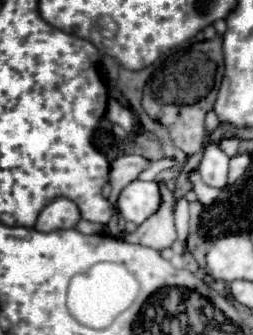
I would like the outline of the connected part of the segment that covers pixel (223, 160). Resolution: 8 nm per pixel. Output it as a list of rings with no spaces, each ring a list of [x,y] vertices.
[[[207,144],[203,160],[199,164],[203,182],[213,188],[223,188],[227,184],[227,166],[229,166],[229,156],[215,144]]]

